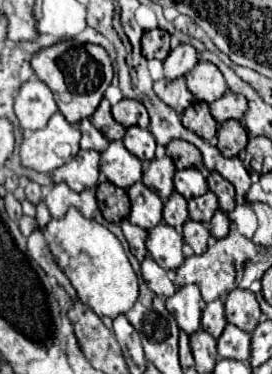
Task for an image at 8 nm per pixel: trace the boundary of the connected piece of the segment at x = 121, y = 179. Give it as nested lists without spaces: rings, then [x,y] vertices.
[[[109,141],[109,147],[101,153],[99,169],[99,183],[111,181],[121,189],[129,189],[143,175],[141,161],[125,149],[123,141]]]

